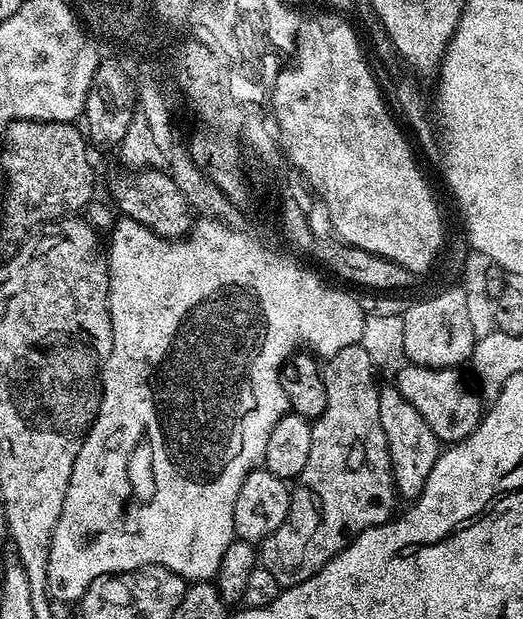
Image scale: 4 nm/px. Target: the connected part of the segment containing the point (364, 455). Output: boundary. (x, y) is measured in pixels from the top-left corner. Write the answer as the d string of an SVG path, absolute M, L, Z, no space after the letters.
M356 344L341 348L341 352L322 363L321 369L327 403L325 412L314 419L311 427L313 444L309 448L309 460L305 468L301 468L299 477L294 479L289 512L281 528L270 534L257 550L258 561L266 570L273 572L273 580L277 580L283 588L309 580L361 532L390 522L396 513L395 481L391 471L389 444L385 440L385 428L381 428L379 386L375 382L377 367L365 348Z

